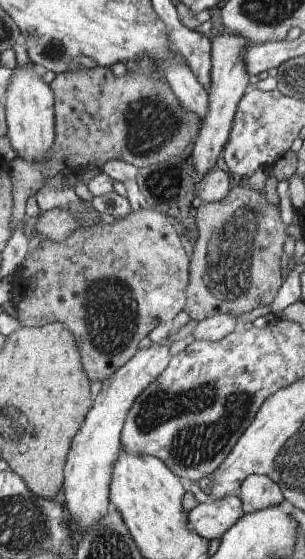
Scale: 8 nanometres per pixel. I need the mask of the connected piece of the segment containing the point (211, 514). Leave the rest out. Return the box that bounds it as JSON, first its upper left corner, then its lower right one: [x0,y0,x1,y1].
[189,494,245,540]

